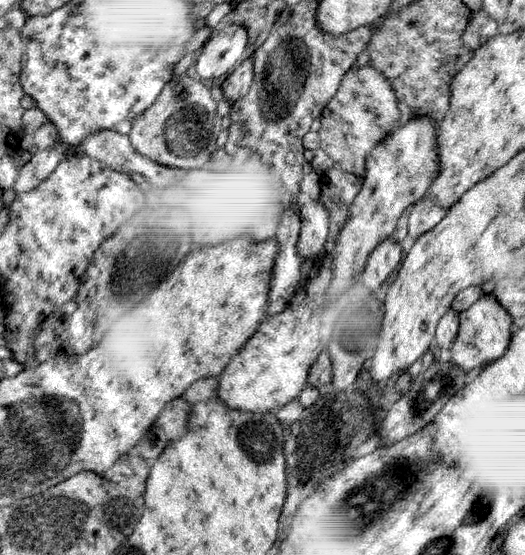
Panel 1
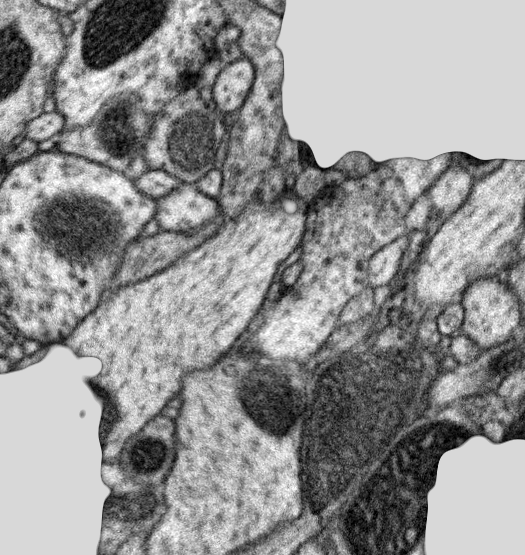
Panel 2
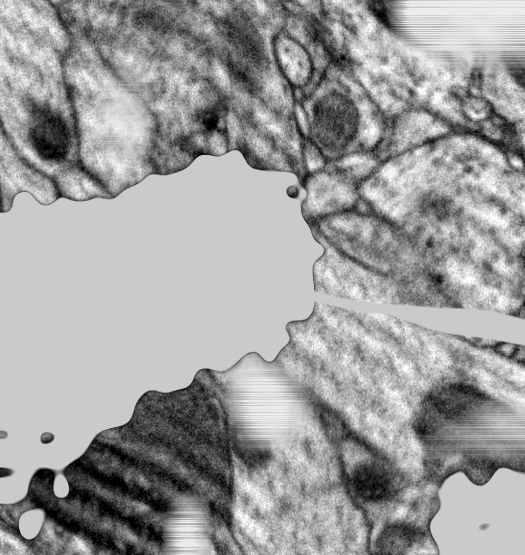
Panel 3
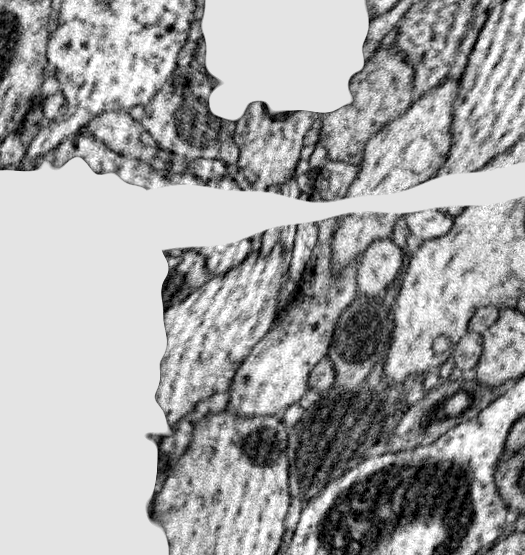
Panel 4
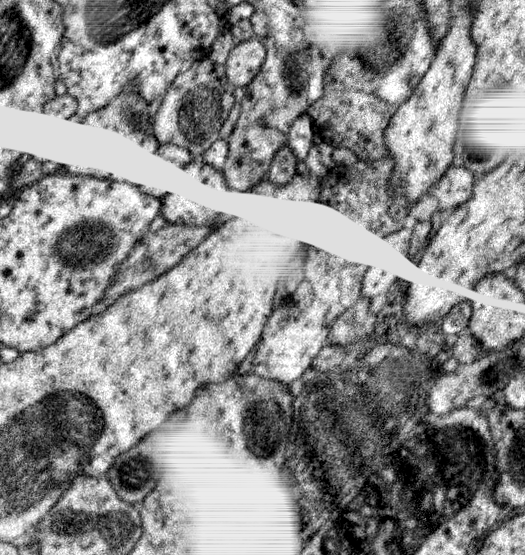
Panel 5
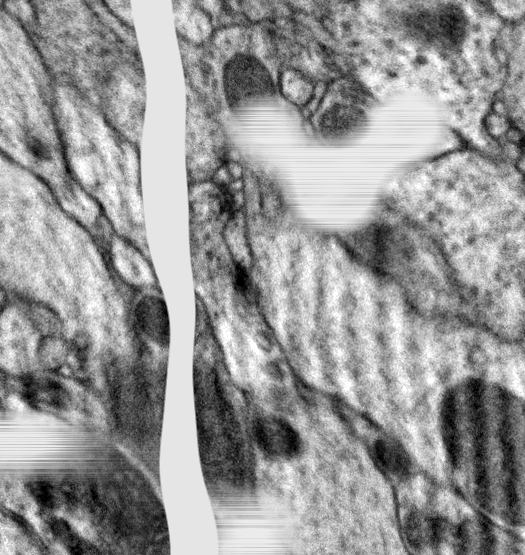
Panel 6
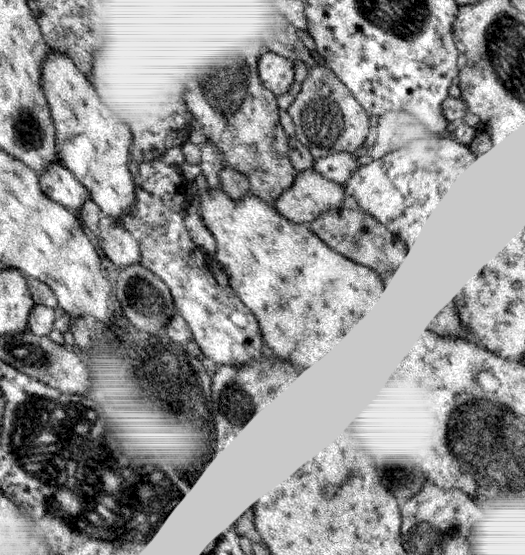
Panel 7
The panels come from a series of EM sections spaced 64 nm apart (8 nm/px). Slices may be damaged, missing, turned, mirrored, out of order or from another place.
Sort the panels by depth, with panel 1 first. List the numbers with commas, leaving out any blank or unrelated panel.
1, 4, 6, 7, 3, 5, 2

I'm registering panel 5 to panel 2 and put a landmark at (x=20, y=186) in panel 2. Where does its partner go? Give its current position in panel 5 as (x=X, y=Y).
(x=30, y=214)

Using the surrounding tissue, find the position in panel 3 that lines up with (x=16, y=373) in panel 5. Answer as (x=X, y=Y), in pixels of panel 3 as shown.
(x=501, y=367)

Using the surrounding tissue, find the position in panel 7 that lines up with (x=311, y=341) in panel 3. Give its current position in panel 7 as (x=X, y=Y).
(x=294, y=319)

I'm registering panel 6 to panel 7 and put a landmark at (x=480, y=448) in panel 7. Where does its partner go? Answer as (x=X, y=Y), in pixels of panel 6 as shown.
(x=470, y=435)

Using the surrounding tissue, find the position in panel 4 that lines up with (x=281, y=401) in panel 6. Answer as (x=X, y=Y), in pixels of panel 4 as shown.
(x=250, y=408)

